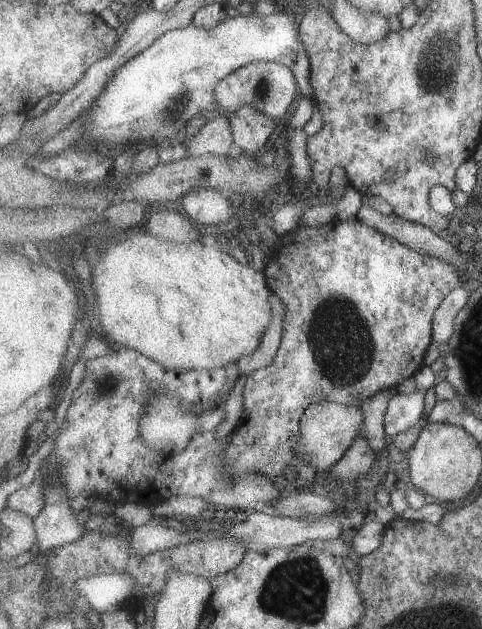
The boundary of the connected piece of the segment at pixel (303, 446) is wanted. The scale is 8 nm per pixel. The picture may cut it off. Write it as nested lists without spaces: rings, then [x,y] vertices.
[[[337,401],[318,402],[309,406],[301,421],[302,435],[298,442],[298,457],[312,464],[321,477],[339,462],[363,431],[365,416],[361,407]]]

